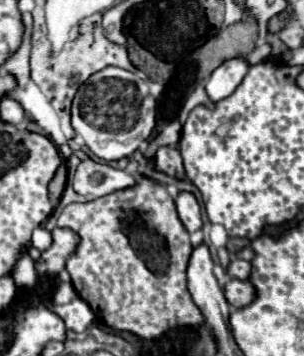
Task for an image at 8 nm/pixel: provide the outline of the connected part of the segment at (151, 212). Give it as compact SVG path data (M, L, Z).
M139 179L135 187L121 189L87 203L71 203L59 215L57 225L71 229L79 237L75 253L71 253L71 257L67 259L67 271L71 275L75 291L89 303L93 313L107 327L129 331L143 339L153 339L169 327L203 325L203 315L187 291L185 273L193 245L189 241L187 229L177 217L175 203L169 197L165 185L149 179Z

